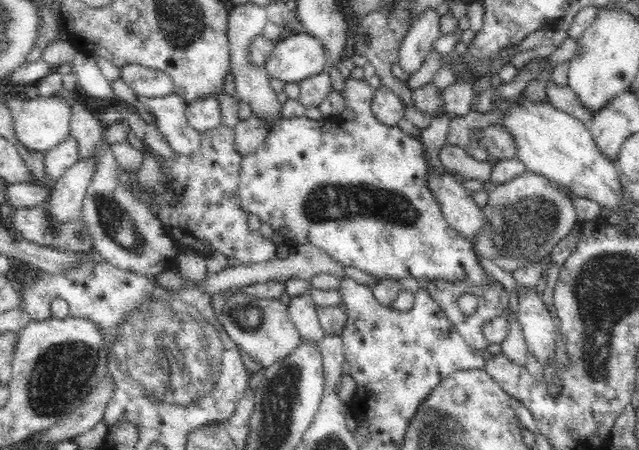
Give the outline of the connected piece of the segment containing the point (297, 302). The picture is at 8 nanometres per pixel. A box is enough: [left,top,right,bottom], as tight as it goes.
[287,290,325,346]

